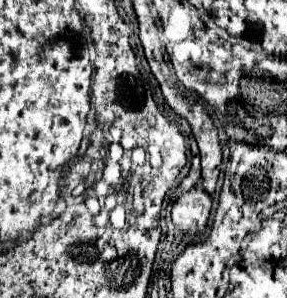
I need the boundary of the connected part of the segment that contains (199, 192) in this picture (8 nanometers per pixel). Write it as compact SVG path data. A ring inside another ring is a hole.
M196 185L192 191L184 193L172 207L172 221L182 233L202 235L208 225L212 209L212 197Z

